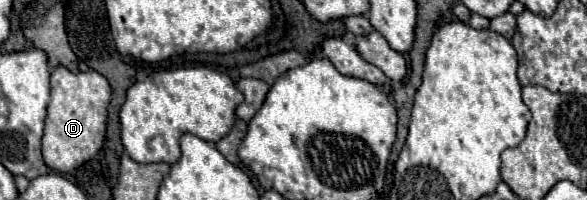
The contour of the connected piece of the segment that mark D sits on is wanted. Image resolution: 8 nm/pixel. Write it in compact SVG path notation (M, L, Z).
M58 66L50 74L52 98L48 104L46 128L42 136L42 156L50 170L54 172L72 172L80 164L92 160L104 144L108 102L110 102L110 84L108 80L90 70L90 72L70 72L64 66Z

